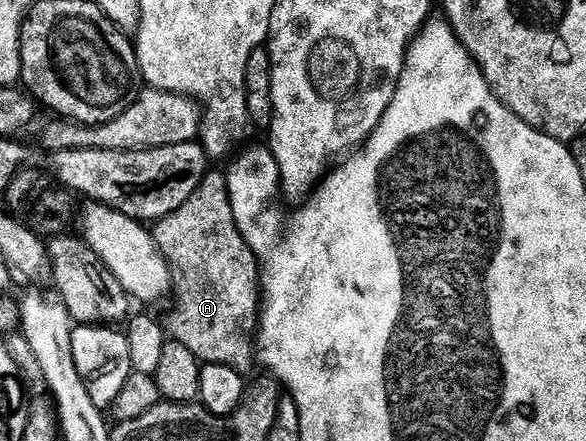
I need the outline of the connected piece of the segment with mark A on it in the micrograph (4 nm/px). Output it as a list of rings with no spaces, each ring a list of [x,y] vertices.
[[[211,170],[207,174],[206,180],[196,189],[196,193],[192,193],[192,197],[188,197],[188,201],[184,201],[184,205],[180,205],[180,209],[168,213],[168,217],[153,224],[152,234],[156,245],[161,249],[163,257],[166,258],[166,263],[170,267],[172,287],[176,295],[178,291],[179,319],[174,331],[172,327],[173,338],[188,349],[192,349],[192,353],[198,358],[199,363],[224,365],[228,369],[236,369],[236,373],[240,373],[244,377],[249,376],[249,371],[256,367],[256,336],[260,330],[260,268],[258,258],[252,253],[252,249],[246,244],[236,225],[236,217],[232,217],[232,201],[228,197],[228,181],[225,174],[221,170],[219,172]]]

